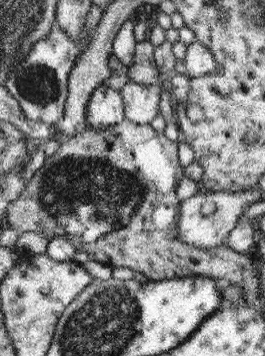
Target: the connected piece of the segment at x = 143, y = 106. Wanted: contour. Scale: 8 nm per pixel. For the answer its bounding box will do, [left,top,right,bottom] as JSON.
[121,67,167,124]

